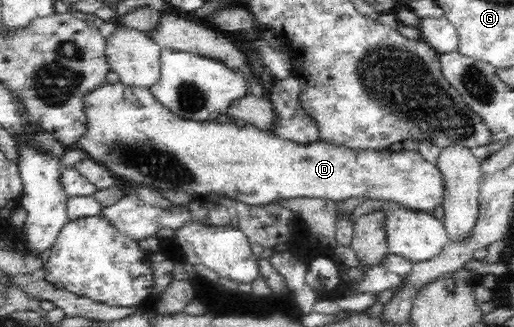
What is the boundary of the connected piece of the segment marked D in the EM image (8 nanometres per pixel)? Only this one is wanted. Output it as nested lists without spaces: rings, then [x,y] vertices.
[[[120,81],[117,84],[106,83],[102,88],[93,90],[92,94],[88,95],[86,99],[86,107],[88,108],[88,123],[89,132],[85,134],[84,138],[81,138],[81,142],[76,146],[87,151],[88,157],[93,161],[105,166],[110,172],[113,172],[118,179],[120,179],[125,185],[132,187],[134,184],[144,184],[144,186],[150,186],[151,188],[169,188],[169,190],[181,190],[188,192],[192,195],[204,195],[204,194],[218,194],[221,196],[227,196],[233,198],[239,202],[244,202],[248,205],[264,205],[268,202],[277,200],[283,200],[295,197],[307,197],[307,198],[329,198],[334,201],[345,201],[350,197],[362,197],[367,199],[379,199],[379,200],[391,200],[391,202],[399,202],[401,206],[409,210],[418,210],[425,212],[432,212],[443,204],[445,196],[445,179],[441,170],[427,160],[423,159],[422,154],[419,151],[411,151],[403,148],[401,151],[385,150],[361,150],[361,152],[355,152],[349,150],[344,146],[330,145],[326,142],[313,142],[307,146],[301,146],[295,144],[289,140],[281,140],[269,130],[259,129],[256,126],[245,124],[239,127],[236,124],[222,124],[215,120],[209,122],[195,122],[193,120],[183,120],[178,116],[175,116],[171,111],[167,110],[165,106],[155,101],[153,95],[150,94],[149,88],[143,88],[141,86],[127,86]]]

